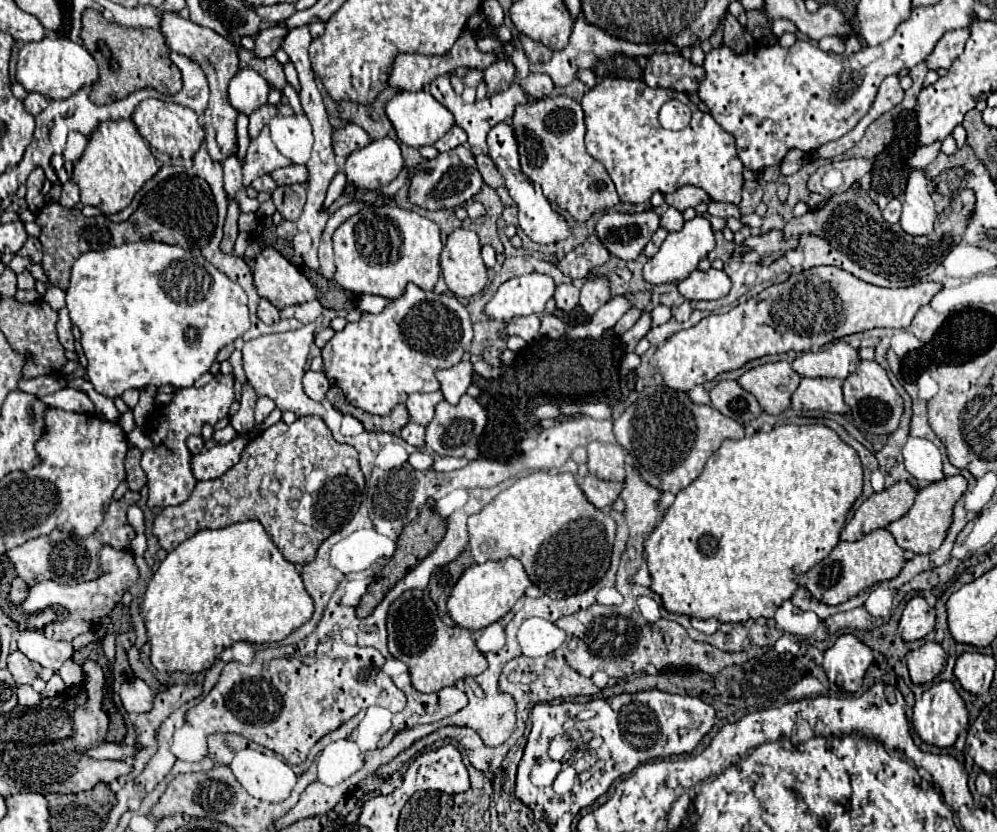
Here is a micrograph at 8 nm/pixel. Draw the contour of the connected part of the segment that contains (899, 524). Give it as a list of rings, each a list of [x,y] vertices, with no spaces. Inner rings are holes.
[[[954,475],[954,477],[944,477],[942,481],[936,481],[924,489],[920,489],[912,509],[898,521],[892,521],[886,529],[894,535],[896,543],[904,551],[912,551],[912,553],[936,551],[942,545],[948,527],[952,525],[952,509],[954,509],[956,501],[962,497],[962,493],[966,491],[966,487],[968,487],[968,481],[962,475]]]

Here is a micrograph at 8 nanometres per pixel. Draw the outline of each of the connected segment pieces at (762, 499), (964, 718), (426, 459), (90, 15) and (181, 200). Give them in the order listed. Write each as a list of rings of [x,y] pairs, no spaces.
[[[778,425],[768,433],[756,431],[754,437],[728,439],[708,459],[700,477],[676,495],[676,501],[670,507],[670,511],[666,511],[660,525],[646,539],[644,551],[646,551],[648,571],[650,571],[650,577],[652,577],[650,589],[662,597],[664,607],[672,613],[680,613],[680,615],[688,615],[688,617],[696,617],[696,619],[716,619],[716,621],[722,621],[722,623],[744,623],[748,619],[760,619],[760,617],[770,619],[770,617],[774,617],[776,609],[784,601],[788,601],[792,597],[792,593],[798,589],[798,585],[802,583],[802,575],[810,567],[820,563],[824,557],[828,557],[830,551],[838,545],[840,531],[846,523],[846,515],[860,495],[862,495],[860,457],[850,445],[846,445],[826,425],[802,425],[802,427],[798,427],[798,425]]]
[[[940,681],[940,683],[932,685],[930,689],[926,689],[922,693],[922,697],[916,701],[912,723],[924,743],[936,745],[936,747],[952,747],[956,743],[960,731],[968,727],[968,709],[966,709],[962,697],[958,695],[958,691],[954,689],[954,685],[950,681]]]
[[[416,451],[410,455],[408,463],[414,467],[414,469],[430,469],[432,467],[432,455],[430,453],[422,453],[422,451]]]
[[[88,9],[82,17],[82,33],[80,33],[84,47],[90,55],[98,61],[100,79],[92,85],[90,99],[96,105],[108,105],[128,97],[138,89],[152,87],[160,93],[174,95],[182,89],[182,73],[170,61],[170,49],[162,31],[158,29],[130,29],[118,23],[106,21],[100,11]]]
[[[222,169],[222,183],[218,181],[218,177],[216,177],[216,193],[210,189],[210,185],[204,181],[204,179],[198,179],[198,177],[188,177],[186,173],[182,173],[182,175],[176,175],[176,177],[170,177],[170,179],[166,179],[166,181],[162,181],[154,191],[150,191],[148,195],[144,195],[144,199],[140,201],[140,207],[136,209],[136,213],[128,219],[128,221],[124,221],[124,223],[112,223],[106,215],[100,215],[100,217],[84,217],[82,215],[82,211],[78,211],[78,209],[66,209],[66,207],[62,207],[60,203],[48,203],[48,205],[44,205],[42,209],[40,209],[40,213],[38,213],[38,217],[36,217],[36,223],[40,225],[40,241],[42,241],[42,245],[44,245],[44,257],[42,257],[42,267],[44,267],[44,271],[46,271],[46,275],[50,277],[50,281],[52,281],[52,285],[56,285],[56,287],[60,287],[60,289],[68,289],[68,283],[70,283],[70,269],[72,269],[72,265],[74,265],[74,261],[82,255],[82,253],[86,253],[86,251],[100,251],[100,249],[108,249],[108,247],[118,247],[118,245],[122,245],[122,243],[130,243],[130,241],[140,241],[140,239],[146,239],[146,241],[166,241],[166,243],[170,243],[170,245],[180,245],[182,249],[194,249],[194,247],[198,247],[198,249],[202,249],[202,247],[206,247],[208,243],[210,243],[210,239],[214,237],[214,225],[218,225],[216,227],[216,231],[222,227],[222,238],[223,238],[223,227],[227,215],[228,209],[228,199],[226,192],[224,191],[224,181],[223,181],[223,169]]]

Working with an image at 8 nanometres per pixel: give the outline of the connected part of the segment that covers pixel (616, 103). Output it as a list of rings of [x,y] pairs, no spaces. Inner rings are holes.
[[[606,77],[602,83],[598,83],[596,87],[584,93],[580,105],[584,109],[584,121],[586,121],[586,151],[606,167],[622,203],[630,203],[630,205],[646,203],[656,191],[668,195],[684,185],[694,185],[704,189],[714,201],[724,201],[734,205],[740,203],[740,191],[744,185],[742,179],[744,165],[738,159],[734,137],[726,133],[710,113],[702,113],[696,105],[692,105],[686,93],[674,93],[674,89],[652,89],[644,81]],[[670,99],[678,99],[686,103],[692,111],[690,125],[680,131],[666,131],[658,123],[658,111]]]

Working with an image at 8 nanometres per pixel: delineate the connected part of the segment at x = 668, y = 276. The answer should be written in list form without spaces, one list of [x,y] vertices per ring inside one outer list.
[[[696,215],[694,219],[684,223],[684,229],[680,229],[676,233],[668,233],[668,237],[662,243],[662,247],[658,249],[658,253],[652,259],[648,259],[648,263],[644,265],[644,279],[652,285],[660,285],[660,283],[668,283],[668,281],[682,281],[698,267],[700,259],[704,259],[714,247],[716,247],[716,239],[714,239],[710,221],[702,215]]]

